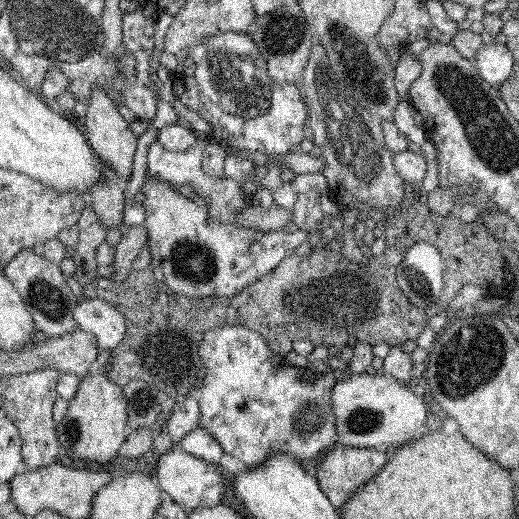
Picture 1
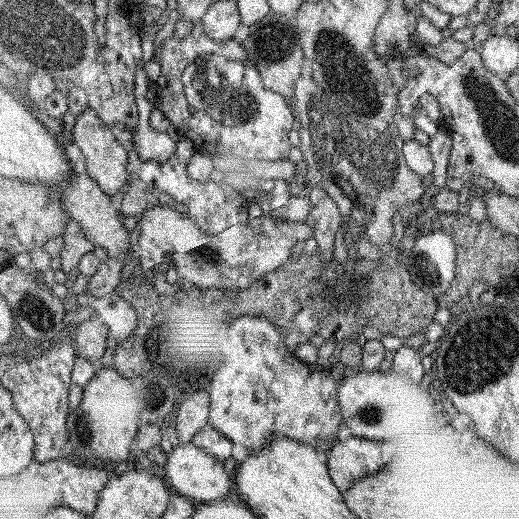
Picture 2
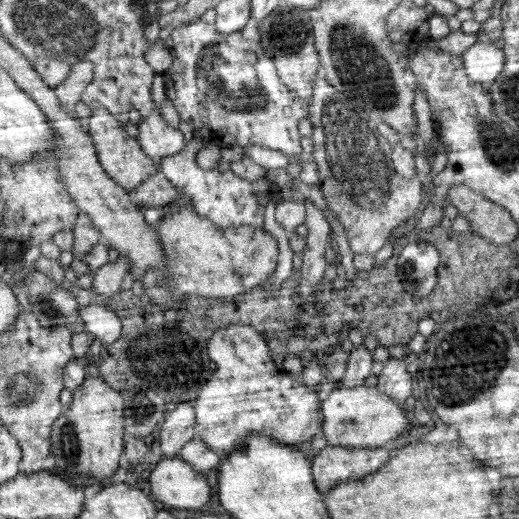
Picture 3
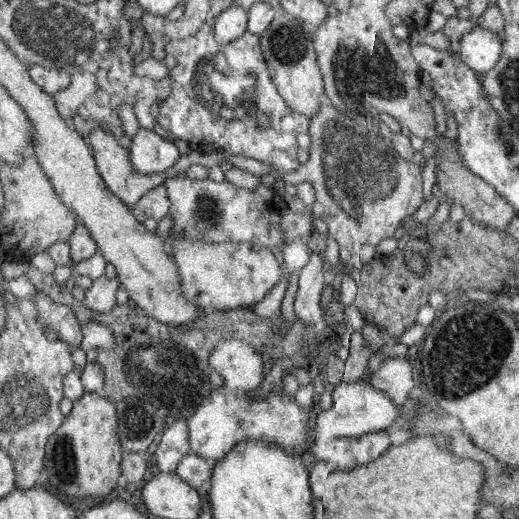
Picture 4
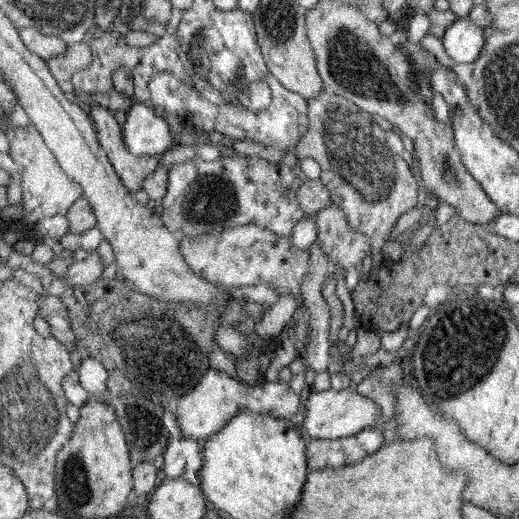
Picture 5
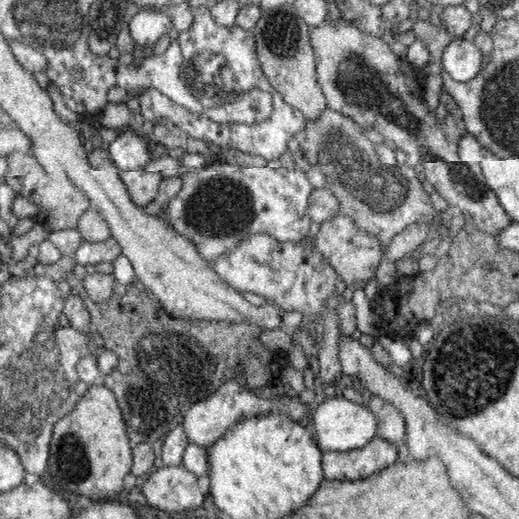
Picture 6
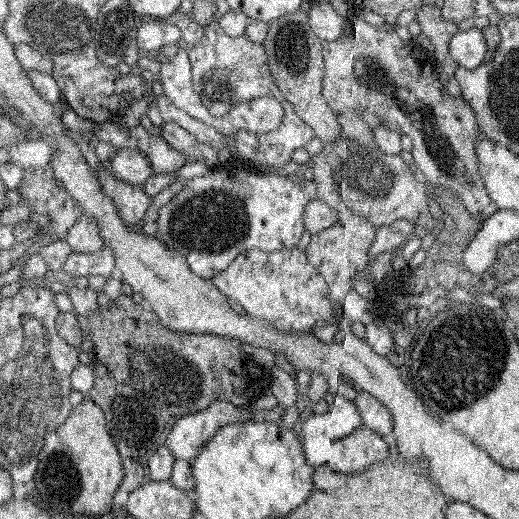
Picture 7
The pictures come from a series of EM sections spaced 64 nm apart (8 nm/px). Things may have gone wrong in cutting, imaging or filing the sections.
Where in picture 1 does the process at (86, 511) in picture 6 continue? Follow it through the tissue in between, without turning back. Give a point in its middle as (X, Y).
(130, 503)

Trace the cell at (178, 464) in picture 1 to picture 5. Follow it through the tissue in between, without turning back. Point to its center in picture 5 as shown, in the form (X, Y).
(174, 502)

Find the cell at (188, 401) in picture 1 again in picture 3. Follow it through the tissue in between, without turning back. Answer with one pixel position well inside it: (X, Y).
(178, 430)

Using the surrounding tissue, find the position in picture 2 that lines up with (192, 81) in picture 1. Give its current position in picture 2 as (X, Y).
(180, 90)

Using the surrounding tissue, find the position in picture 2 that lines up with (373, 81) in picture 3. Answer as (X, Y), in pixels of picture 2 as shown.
(361, 90)

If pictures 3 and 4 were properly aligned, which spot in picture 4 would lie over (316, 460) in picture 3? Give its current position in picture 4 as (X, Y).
(314, 472)

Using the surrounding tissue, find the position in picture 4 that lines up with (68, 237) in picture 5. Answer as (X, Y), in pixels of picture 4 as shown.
(72, 263)

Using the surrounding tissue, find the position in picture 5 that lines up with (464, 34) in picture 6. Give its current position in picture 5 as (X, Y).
(463, 15)

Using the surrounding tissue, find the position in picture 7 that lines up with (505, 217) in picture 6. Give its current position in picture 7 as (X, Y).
(495, 207)

